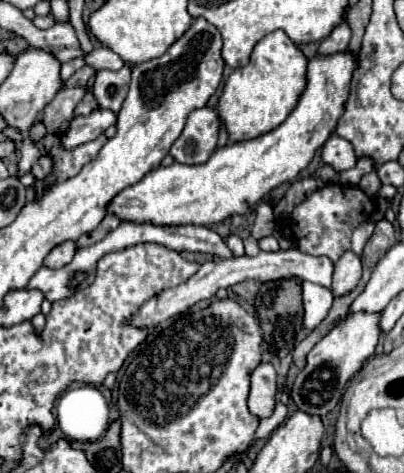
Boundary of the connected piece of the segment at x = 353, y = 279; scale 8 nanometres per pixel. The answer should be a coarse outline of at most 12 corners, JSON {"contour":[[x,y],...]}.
{"contour":[[347,251],[335,263],[333,297],[349,295],[361,279],[361,261]]}

